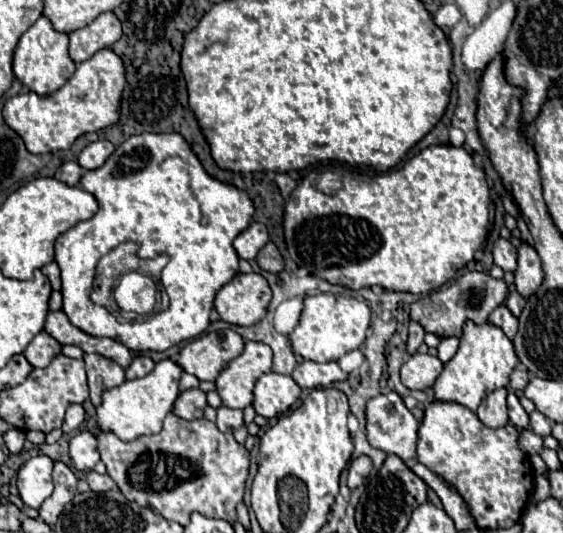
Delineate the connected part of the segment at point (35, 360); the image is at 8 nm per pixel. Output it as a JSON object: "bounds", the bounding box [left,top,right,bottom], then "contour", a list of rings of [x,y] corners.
{"bounds":[23,332,61,368],"contour":[[[39,332],[31,344],[25,348],[23,356],[27,358],[27,362],[35,368],[45,368],[57,354],[61,352],[61,344],[55,342],[55,338],[51,338],[47,332]]]}

